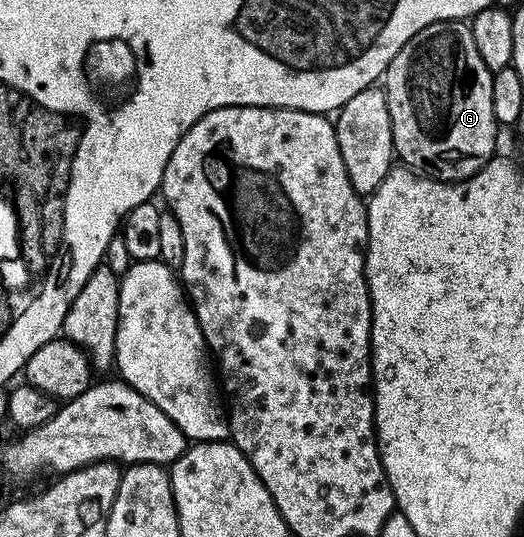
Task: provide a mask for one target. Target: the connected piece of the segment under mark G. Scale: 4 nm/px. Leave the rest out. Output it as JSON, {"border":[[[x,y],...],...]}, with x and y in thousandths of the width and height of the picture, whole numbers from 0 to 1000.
{"border":[[[868,37],[865,41],[817,45],[817,52],[794,60],[794,67],[786,67],[786,74],[779,74],[779,82],[771,82],[771,89],[763,89],[763,97],[756,97],[756,104],[740,119],[733,140],[740,216],[748,223],[752,283],[763,296],[765,307],[792,320],[803,320],[819,330],[832,331],[840,339],[882,339],[887,331],[899,331],[903,324],[922,317],[935,304],[935,296],[945,292],[948,279],[943,277],[950,272],[950,248],[954,248],[950,225],[939,209],[941,147],[941,136],[924,119],[924,112],[916,112],[916,97],[908,97],[908,74],[901,74],[901,60],[887,39]]]}

